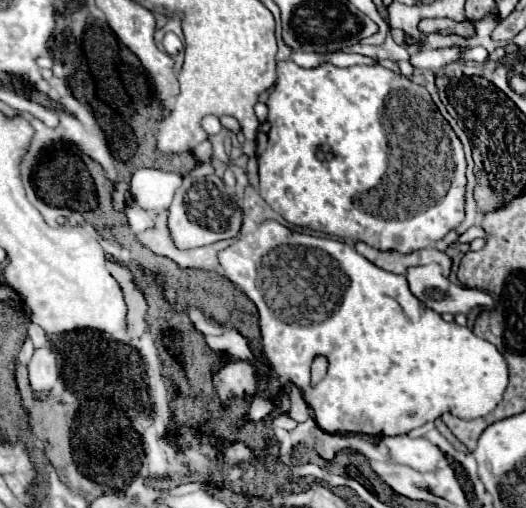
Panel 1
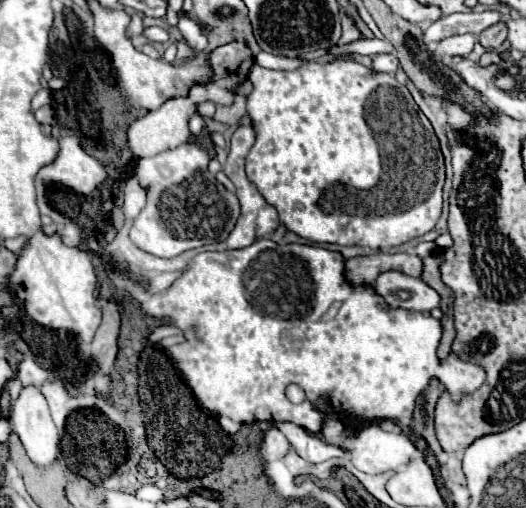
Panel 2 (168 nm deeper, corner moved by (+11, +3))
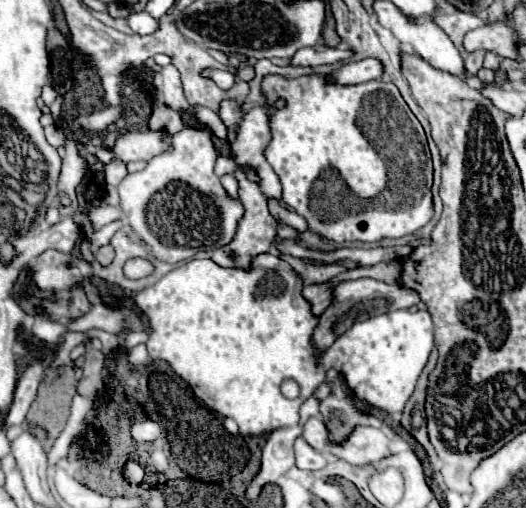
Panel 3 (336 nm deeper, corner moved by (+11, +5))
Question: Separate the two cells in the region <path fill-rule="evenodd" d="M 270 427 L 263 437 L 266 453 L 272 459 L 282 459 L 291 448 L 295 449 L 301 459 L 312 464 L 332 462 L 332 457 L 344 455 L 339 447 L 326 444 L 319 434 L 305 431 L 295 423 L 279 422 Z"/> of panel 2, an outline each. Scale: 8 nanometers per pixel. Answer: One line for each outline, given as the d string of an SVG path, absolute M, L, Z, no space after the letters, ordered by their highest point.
M279 422L274 425L288 439L291 448L295 449L297 455L308 463L332 462L334 461L332 457L344 455L339 447L326 444L319 434L305 431L295 423Z
M270 425L270 427L271 429L268 427L265 434L263 434L266 453L272 459L282 459L291 450L290 443L275 425Z

